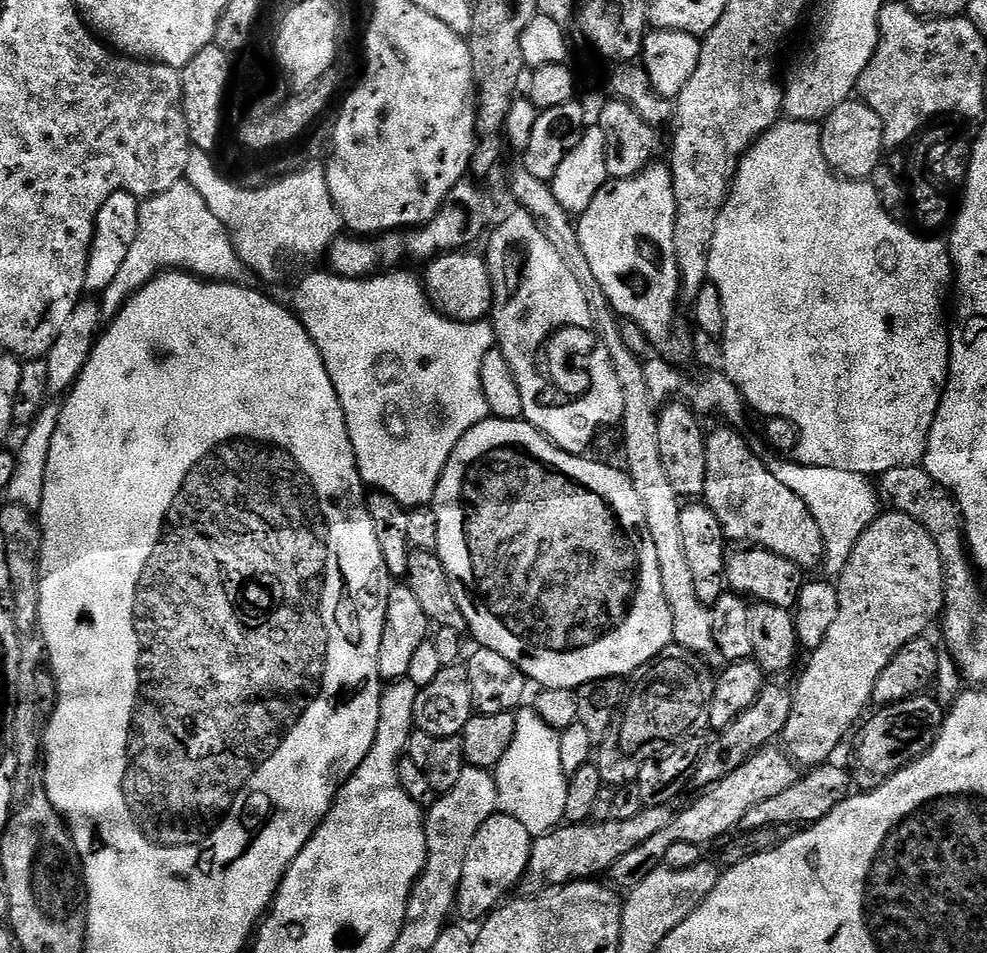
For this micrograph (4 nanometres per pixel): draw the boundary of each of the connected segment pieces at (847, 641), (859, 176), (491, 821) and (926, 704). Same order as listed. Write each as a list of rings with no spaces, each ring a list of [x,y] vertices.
[[[895,510],[881,511],[876,520],[862,534],[862,538],[858,538],[858,542],[854,546],[854,550],[850,554],[850,562],[846,562],[846,570],[842,570],[842,574],[838,577],[836,584],[836,593],[838,594],[838,615],[834,617],[834,623],[830,625],[830,631],[826,634],[822,646],[811,649],[808,665],[804,668],[804,673],[800,676],[800,681],[794,684],[792,688],[792,705],[790,706],[790,719],[787,720],[784,727],[784,735],[782,737],[782,747],[793,761],[801,769],[807,770],[815,768],[819,765],[829,763],[833,759],[832,756],[836,752],[836,747],[849,736],[850,733],[861,723],[862,717],[869,711],[872,704],[872,694],[874,692],[874,682],[878,682],[878,674],[882,674],[882,670],[886,670],[886,666],[890,664],[894,658],[894,654],[898,654],[898,650],[902,650],[902,646],[906,646],[911,640],[919,640],[925,635],[924,632],[932,624],[932,619],[939,617],[944,610],[944,563],[938,554],[938,546],[934,542],[934,538],[918,523],[914,518],[910,518],[905,512],[897,512]]]
[[[849,98],[824,117],[820,129],[820,149],[833,173],[850,180],[864,180],[882,163],[884,127],[882,118],[859,98]]]
[[[501,812],[492,815],[479,827],[463,863],[462,882],[459,883],[459,894],[455,906],[457,917],[460,916],[463,923],[471,924],[470,922],[474,922],[476,924],[483,921],[501,903],[505,892],[514,884],[521,883],[529,866],[533,839],[534,837],[529,834],[529,830],[522,825],[522,822],[519,822],[518,818]]]
[[[932,694],[911,696],[909,700],[881,707],[877,712],[880,712],[877,716],[869,715],[855,733],[856,749],[852,752],[850,775],[853,785],[860,790],[871,790],[882,786],[895,772],[902,770],[907,764],[913,764],[919,756],[926,755],[940,734],[940,725],[943,724],[946,715],[945,709],[943,707],[940,709],[939,702],[932,697]]]

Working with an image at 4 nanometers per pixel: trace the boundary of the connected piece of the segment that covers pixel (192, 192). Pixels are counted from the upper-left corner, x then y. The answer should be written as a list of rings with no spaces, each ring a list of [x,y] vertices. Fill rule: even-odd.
[[[186,178],[162,194],[151,196],[141,203],[138,235],[117,277],[110,282],[110,286],[106,286],[102,294],[103,311],[108,314],[120,312],[131,296],[161,272],[169,270],[191,272],[201,279],[223,284],[250,286],[256,280],[256,274],[242,262],[236,252],[232,237],[222,222],[218,221],[202,194]]]

